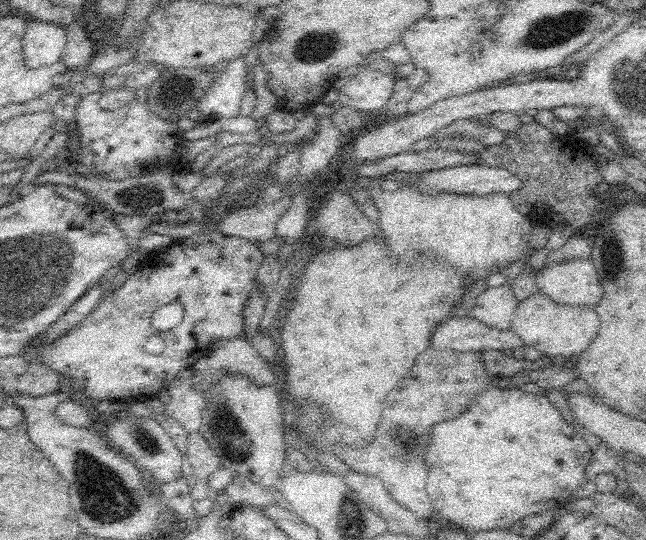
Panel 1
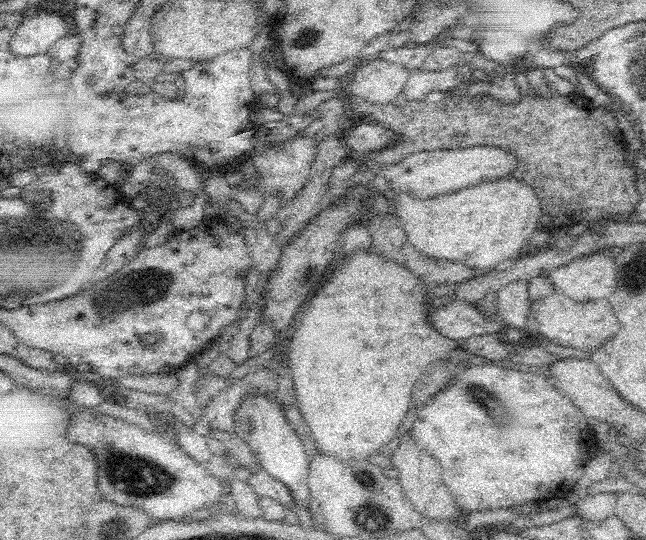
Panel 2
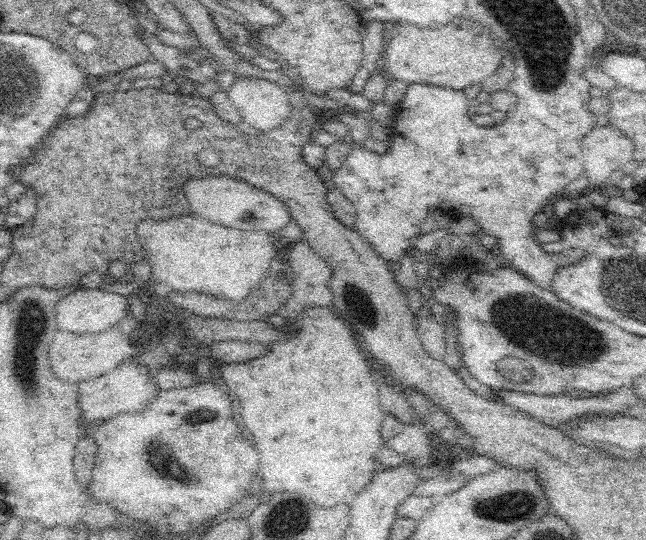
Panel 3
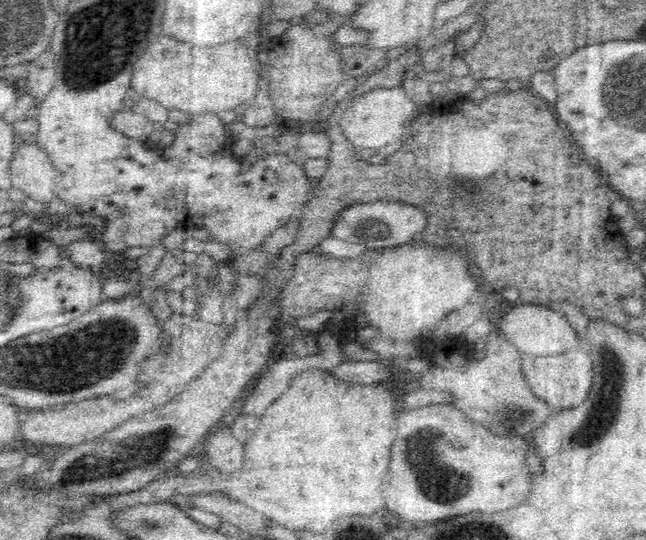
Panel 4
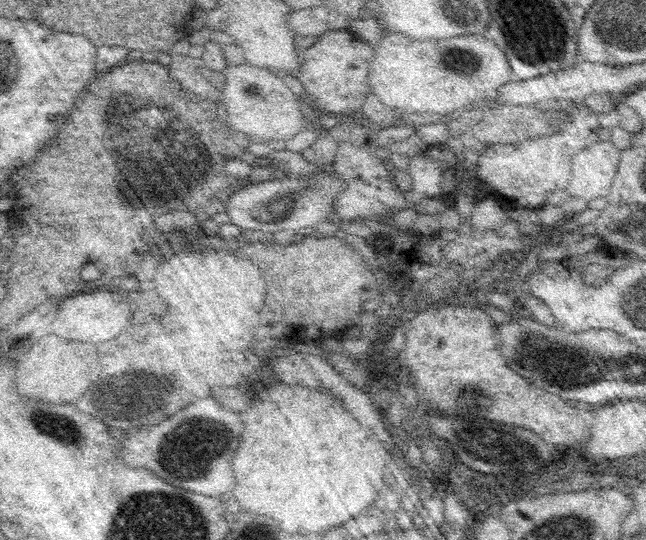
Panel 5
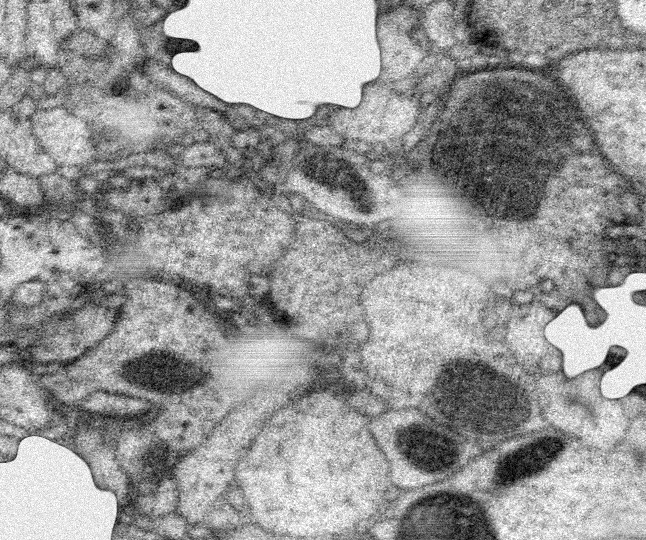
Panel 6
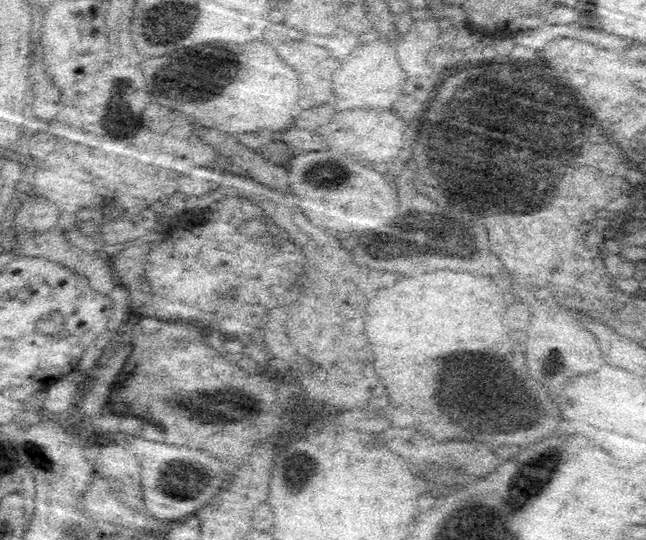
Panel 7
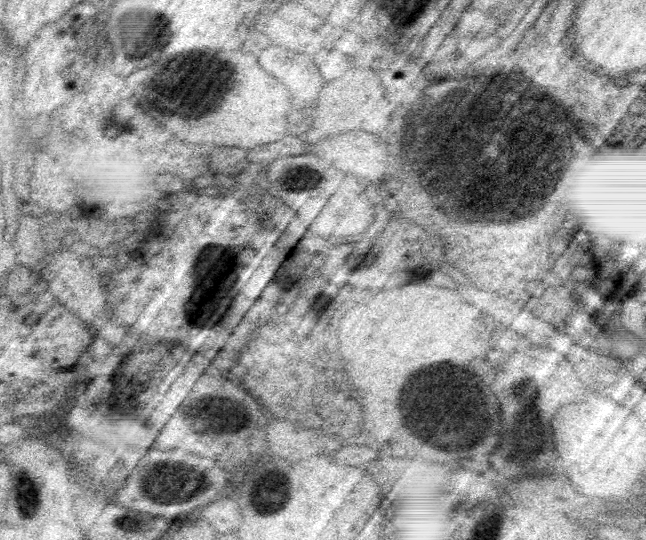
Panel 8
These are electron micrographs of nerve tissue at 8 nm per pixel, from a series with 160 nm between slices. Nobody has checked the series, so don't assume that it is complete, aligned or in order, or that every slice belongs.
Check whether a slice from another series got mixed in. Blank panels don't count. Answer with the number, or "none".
none

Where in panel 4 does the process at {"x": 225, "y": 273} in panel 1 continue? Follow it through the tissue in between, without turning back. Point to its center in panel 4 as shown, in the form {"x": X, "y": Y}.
{"x": 100, "y": 354}

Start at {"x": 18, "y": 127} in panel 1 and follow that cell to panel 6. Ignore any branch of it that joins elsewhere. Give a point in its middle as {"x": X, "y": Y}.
{"x": 65, "y": 137}

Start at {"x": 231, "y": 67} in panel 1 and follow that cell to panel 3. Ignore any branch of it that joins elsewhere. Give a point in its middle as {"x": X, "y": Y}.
{"x": 500, "y": 176}

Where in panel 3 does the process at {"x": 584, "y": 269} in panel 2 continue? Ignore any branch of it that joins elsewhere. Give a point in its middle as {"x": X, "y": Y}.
{"x": 87, "y": 314}

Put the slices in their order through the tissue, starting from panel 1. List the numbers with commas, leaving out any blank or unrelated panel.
1, 2, 3, 4, 5, 6, 7, 8

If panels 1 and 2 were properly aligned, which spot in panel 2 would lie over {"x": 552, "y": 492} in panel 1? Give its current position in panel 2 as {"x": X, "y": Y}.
{"x": 570, "y": 474}

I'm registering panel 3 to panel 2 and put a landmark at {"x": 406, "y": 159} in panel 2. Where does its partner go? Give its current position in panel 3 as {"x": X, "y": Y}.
{"x": 262, "y": 180}

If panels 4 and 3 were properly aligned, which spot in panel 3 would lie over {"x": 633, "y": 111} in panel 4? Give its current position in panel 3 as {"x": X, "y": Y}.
{"x": 2, "y": 102}

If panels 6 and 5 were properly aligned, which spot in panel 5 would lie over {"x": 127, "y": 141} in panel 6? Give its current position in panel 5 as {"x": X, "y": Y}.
{"x": 525, "y": 177}

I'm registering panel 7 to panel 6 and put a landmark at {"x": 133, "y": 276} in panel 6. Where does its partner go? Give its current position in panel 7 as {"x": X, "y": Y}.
{"x": 147, "y": 305}

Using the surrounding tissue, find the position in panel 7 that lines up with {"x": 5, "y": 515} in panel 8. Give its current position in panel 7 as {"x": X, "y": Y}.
{"x": 29, "y": 517}

